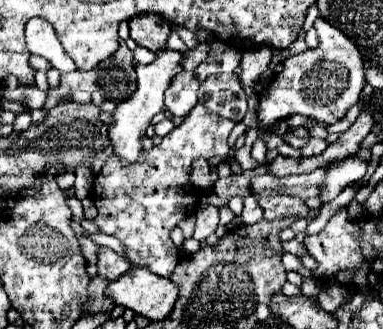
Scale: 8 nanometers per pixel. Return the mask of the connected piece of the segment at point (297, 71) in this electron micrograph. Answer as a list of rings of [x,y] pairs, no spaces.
[[[318,17],[314,27],[318,31],[320,45],[316,49],[308,49],[304,53],[288,57],[284,61],[284,71],[278,73],[264,89],[264,99],[262,95],[258,95],[260,127],[270,129],[276,121],[292,113],[312,115],[312,119],[330,125],[340,121],[346,111],[358,103],[360,91],[366,83],[364,61],[360,57],[360,51],[340,29],[328,25],[324,19]]]

